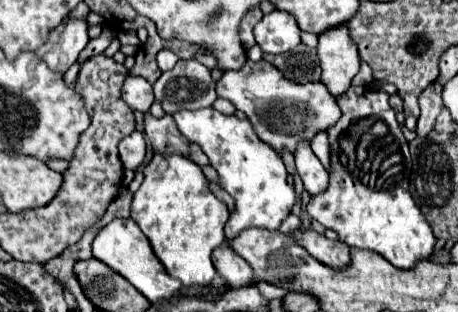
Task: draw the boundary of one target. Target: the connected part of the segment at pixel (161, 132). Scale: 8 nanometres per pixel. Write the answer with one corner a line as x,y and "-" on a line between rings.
150,112
144,114
144,134
152,142
154,152
162,154
182,154
190,160
194,160
198,166
208,166
208,156
200,150
198,144
188,142
184,138
170,114
162,118
154,118

